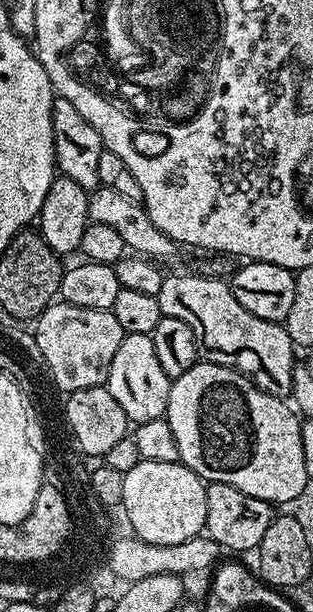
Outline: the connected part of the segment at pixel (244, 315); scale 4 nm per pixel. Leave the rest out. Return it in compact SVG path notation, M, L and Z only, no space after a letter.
M166 275L158 294L163 315L185 321L196 337L199 356L205 362L231 367L247 375L261 391L269 395L290 395L290 381L296 366L296 344L290 340L282 323L264 321L256 313L248 313L232 293L229 282L222 277L191 275Z

